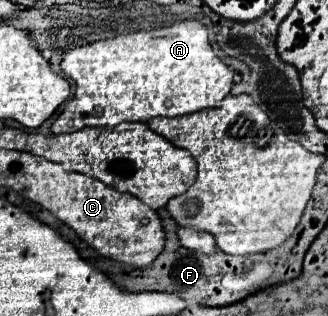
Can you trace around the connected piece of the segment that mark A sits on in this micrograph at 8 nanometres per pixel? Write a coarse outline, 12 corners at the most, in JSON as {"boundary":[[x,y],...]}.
{"boundary":[[200,22],[70,50],[54,134],[220,106]]}

